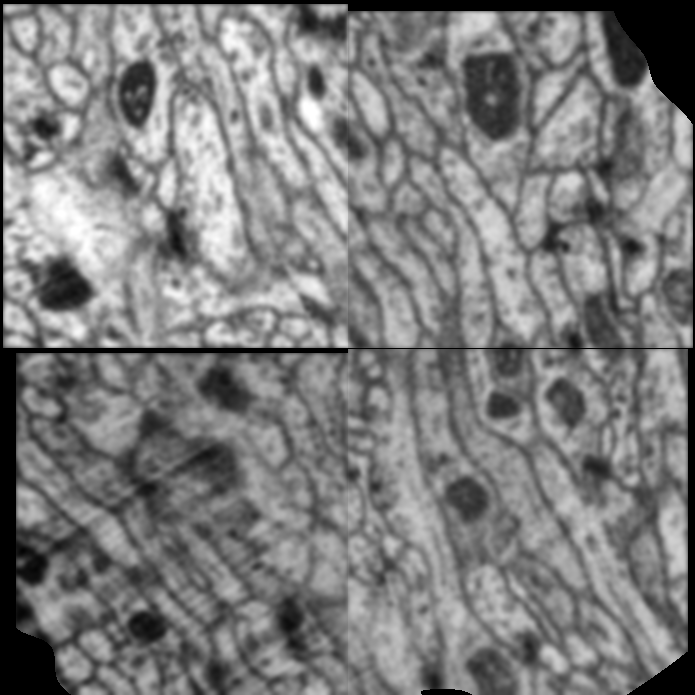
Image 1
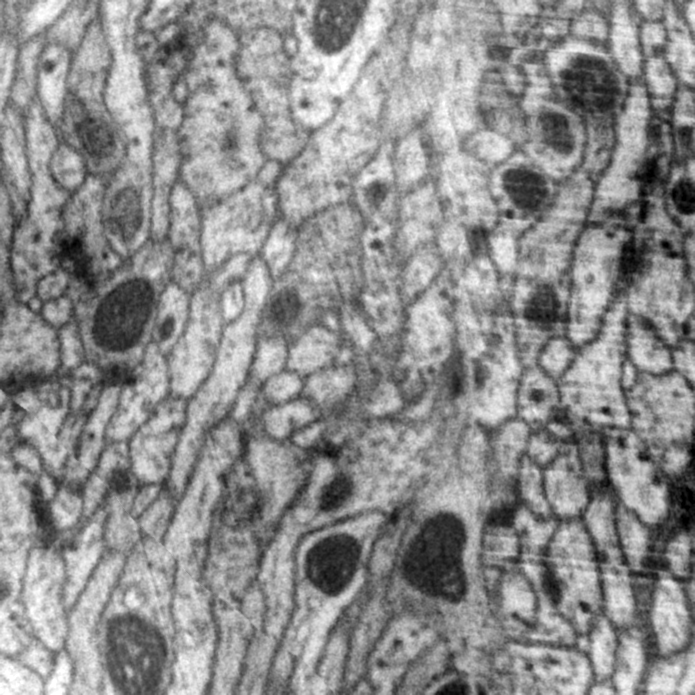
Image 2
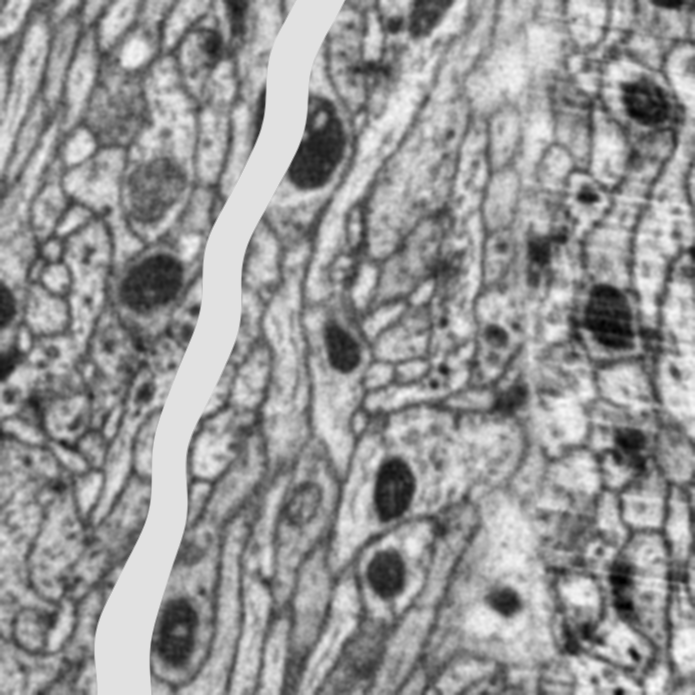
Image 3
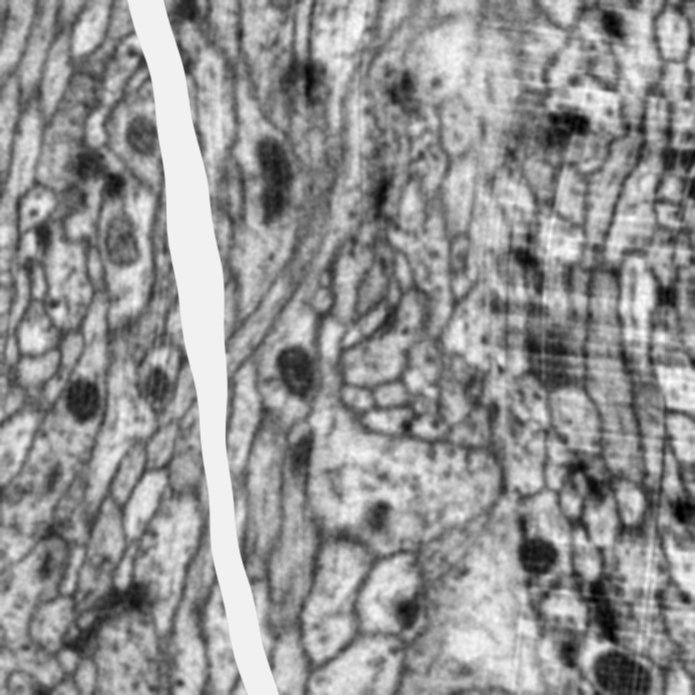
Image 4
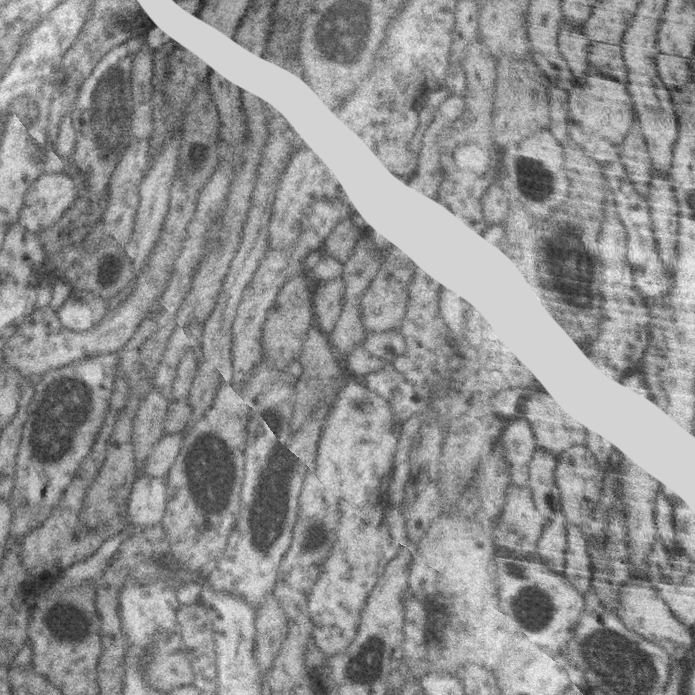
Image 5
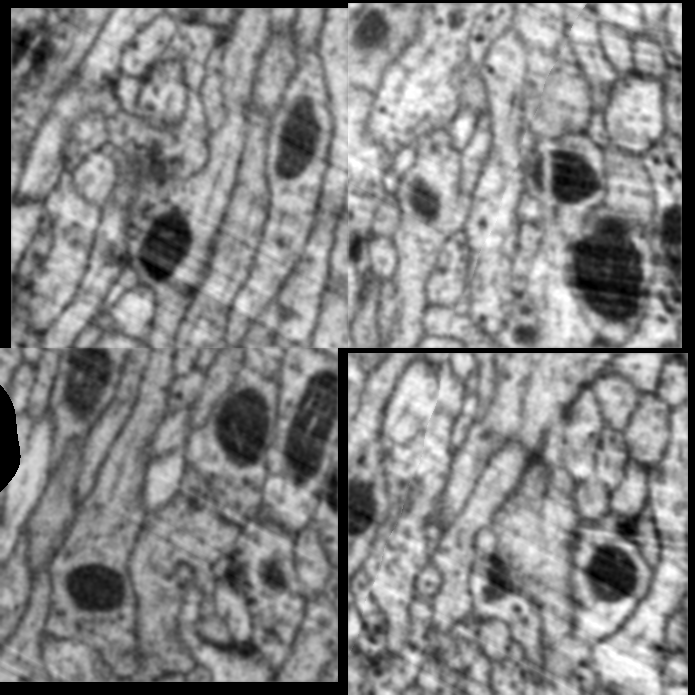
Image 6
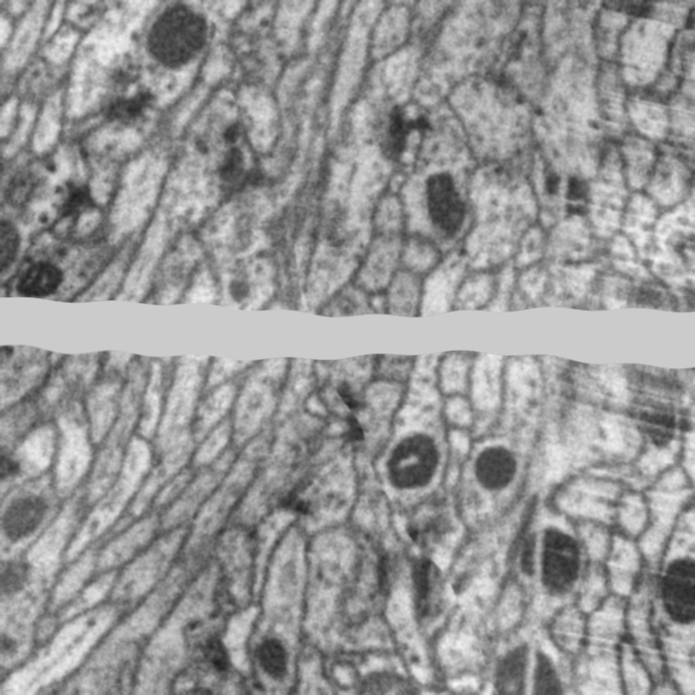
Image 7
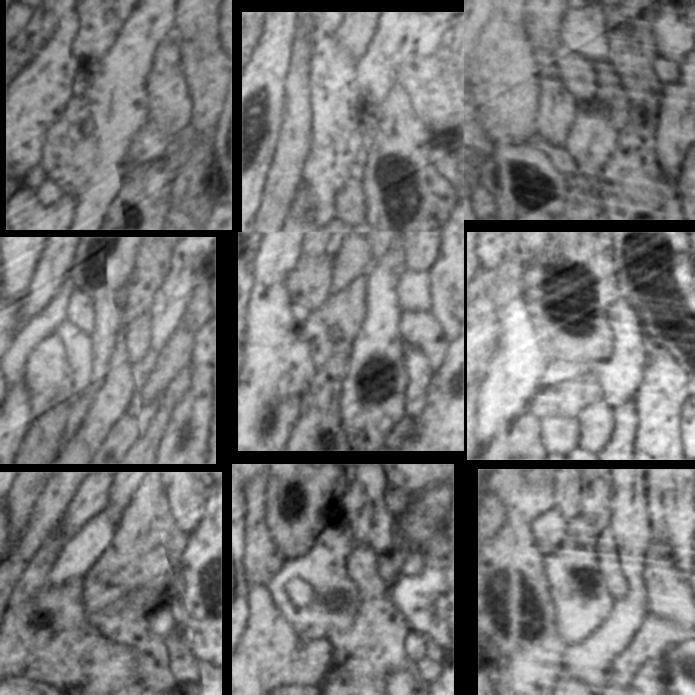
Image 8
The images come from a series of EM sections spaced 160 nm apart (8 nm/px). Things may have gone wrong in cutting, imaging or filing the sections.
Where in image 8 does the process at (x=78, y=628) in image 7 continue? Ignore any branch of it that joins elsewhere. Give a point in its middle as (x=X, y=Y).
(x=77, y=557)

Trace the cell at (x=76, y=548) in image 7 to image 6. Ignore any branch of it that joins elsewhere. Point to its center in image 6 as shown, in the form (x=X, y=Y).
(x=133, y=313)

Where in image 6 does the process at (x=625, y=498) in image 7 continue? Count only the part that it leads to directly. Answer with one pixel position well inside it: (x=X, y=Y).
(x=650, y=434)

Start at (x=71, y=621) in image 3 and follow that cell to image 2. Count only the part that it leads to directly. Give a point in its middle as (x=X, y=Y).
(x=57, y=687)

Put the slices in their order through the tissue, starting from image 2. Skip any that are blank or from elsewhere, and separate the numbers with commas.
2, 3, 4, 1, 5, 6, 8, 7

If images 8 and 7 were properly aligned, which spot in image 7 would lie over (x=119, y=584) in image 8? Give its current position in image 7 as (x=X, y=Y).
(x=167, y=627)

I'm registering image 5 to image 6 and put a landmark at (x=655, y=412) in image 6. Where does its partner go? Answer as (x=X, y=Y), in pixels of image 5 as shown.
(x=581, y=449)

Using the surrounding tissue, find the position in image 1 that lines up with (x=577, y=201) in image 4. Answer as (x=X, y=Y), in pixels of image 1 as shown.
(x=233, y=599)

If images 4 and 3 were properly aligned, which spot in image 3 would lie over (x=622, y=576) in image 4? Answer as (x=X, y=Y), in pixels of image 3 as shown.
(x=652, y=556)

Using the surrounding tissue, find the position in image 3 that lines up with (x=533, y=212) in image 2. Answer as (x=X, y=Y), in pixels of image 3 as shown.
(x=588, y=218)

